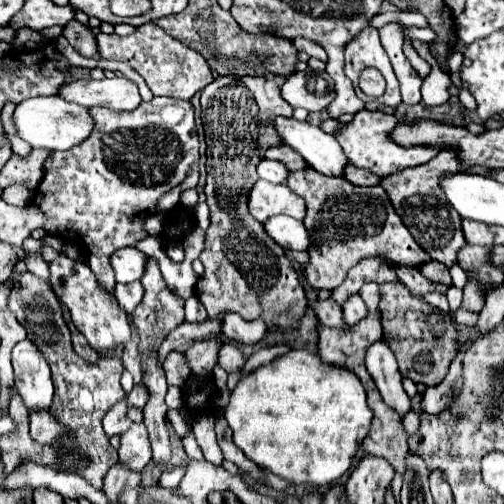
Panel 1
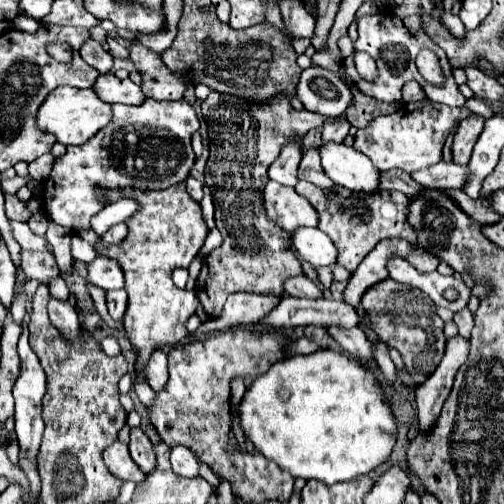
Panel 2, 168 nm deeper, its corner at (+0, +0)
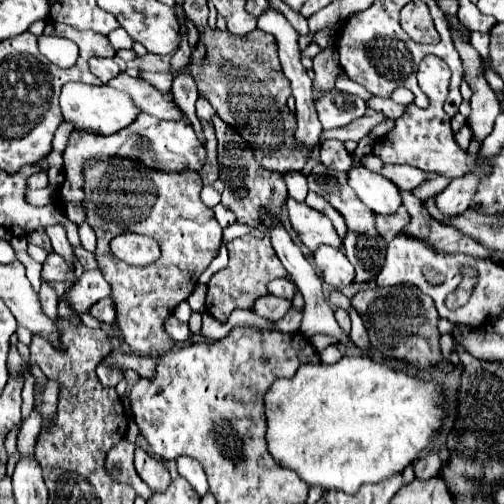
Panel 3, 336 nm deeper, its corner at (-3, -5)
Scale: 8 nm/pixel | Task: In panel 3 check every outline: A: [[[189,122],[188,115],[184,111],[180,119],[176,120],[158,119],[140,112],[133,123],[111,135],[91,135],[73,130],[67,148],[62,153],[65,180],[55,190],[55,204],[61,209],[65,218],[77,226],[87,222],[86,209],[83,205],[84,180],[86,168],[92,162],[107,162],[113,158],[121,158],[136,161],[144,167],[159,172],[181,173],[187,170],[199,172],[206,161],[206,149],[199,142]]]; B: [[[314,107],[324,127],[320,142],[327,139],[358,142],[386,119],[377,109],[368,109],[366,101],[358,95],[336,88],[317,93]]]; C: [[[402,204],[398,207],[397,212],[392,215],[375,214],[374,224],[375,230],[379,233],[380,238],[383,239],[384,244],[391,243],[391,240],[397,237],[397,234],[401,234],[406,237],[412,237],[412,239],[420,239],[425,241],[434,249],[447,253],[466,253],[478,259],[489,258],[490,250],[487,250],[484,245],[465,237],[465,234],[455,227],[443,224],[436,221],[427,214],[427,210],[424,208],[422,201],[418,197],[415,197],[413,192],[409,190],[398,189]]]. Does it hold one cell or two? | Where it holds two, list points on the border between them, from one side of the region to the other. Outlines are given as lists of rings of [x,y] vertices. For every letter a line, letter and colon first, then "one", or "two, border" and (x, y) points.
A: one
B: two, border (367, 107), (360, 117), (345, 125), (324, 128)
C: two, border (403, 204), (411, 219), (400, 233)

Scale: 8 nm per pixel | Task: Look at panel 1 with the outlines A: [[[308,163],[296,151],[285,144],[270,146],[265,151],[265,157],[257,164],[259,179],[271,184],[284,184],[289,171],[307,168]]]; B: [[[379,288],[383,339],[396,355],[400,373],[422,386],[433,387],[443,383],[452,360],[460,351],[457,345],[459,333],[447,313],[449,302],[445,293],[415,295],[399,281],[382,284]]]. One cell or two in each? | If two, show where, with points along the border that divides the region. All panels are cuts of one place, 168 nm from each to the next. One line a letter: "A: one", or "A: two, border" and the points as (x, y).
A: two, border (265, 157), (279, 161), (289, 170)
B: two, border (417, 295), (418, 298), (427, 303), (447, 311)

